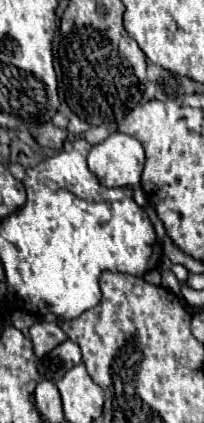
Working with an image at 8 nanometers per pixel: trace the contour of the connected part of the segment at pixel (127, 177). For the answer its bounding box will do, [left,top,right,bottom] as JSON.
[88,132,144,186]

